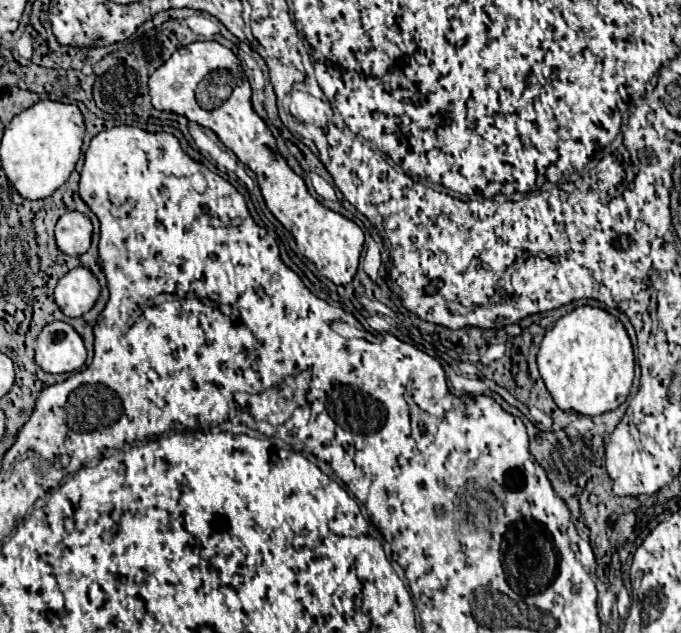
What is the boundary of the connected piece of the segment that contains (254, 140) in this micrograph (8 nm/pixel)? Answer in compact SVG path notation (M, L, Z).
M194 42L190 46L182 46L150 76L148 88L156 110L180 114L190 122L210 128L220 142L256 174L268 210L294 236L298 250L316 264L322 276L332 280L336 286L352 282L364 244L362 230L352 220L316 202L308 194L304 180L294 174L286 160L278 154L272 132L252 110L252 92L240 60L228 48L218 42Z

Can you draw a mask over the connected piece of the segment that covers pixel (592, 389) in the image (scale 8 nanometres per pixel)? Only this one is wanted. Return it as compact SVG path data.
M580 306L562 316L554 328L546 332L536 360L550 396L556 406L566 412L600 416L616 410L632 388L634 352L630 338L622 322L602 308Z

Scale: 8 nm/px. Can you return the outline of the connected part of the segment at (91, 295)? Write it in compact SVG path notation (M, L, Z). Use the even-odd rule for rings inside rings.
M82 266L70 270L54 288L56 306L68 318L86 314L100 296L100 284L94 274Z

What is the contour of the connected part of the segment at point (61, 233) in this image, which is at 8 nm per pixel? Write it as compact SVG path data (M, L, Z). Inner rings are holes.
M66 212L56 224L56 244L68 256L82 256L90 248L92 222L80 212Z

